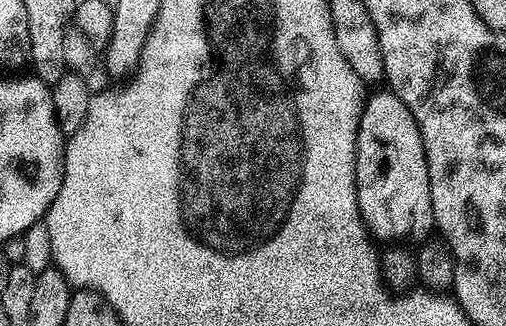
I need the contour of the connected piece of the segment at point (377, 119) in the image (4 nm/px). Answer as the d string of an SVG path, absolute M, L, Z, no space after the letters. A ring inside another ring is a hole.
M383 90L365 97L354 173L358 209L367 232L375 241L422 242L429 237L426 236L429 232L435 231L424 142L416 118L412 118L412 110L408 110L394 92Z

